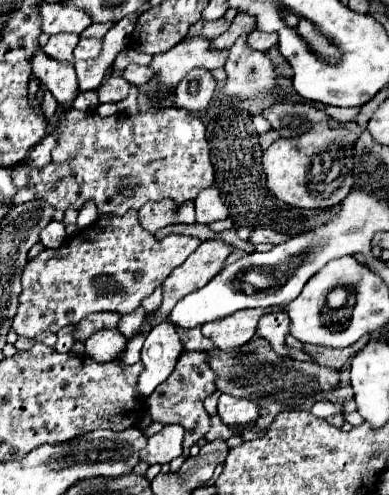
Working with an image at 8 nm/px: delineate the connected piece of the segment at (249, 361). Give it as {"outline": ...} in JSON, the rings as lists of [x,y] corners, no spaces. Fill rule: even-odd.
{"outline":[[[253,337],[239,349],[253,349],[253,351],[219,351],[209,353],[207,363],[217,373],[217,389],[227,395],[251,399],[261,407],[261,417],[257,419],[255,429],[267,429],[277,413],[281,411],[311,411],[313,403],[319,399],[329,399],[339,383],[341,371],[319,367],[311,361],[295,361],[289,357],[279,357],[267,339]]]}

